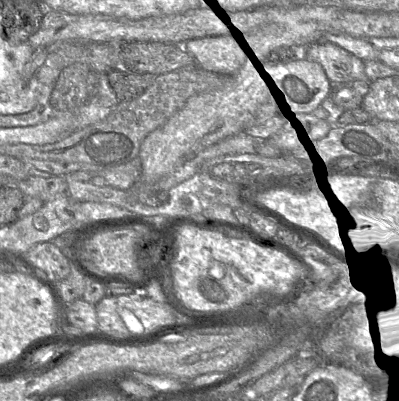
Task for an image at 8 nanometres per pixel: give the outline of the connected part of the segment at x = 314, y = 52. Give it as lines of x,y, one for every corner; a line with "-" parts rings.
313,44
307,48
307,59
322,64
333,87
334,83
367,80
366,61
338,44

